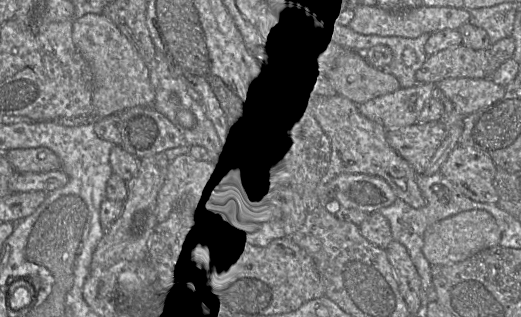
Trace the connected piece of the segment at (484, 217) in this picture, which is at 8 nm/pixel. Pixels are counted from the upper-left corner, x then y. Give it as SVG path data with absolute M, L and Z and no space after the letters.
M469 210L428 227L424 234L422 251L431 266L448 265L461 262L484 249L499 245L500 239L500 228L490 213L485 210Z

